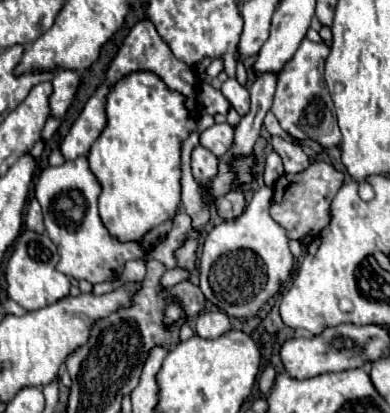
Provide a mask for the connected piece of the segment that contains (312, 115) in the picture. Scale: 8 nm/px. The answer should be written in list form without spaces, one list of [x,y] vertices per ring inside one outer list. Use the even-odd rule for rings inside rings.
[[[303,38],[291,62],[277,76],[277,90],[275,90],[275,98],[271,106],[271,112],[275,114],[275,118],[279,120],[281,128],[287,134],[301,140],[305,138],[315,140],[323,146],[323,150],[329,150],[341,144],[341,132],[333,132],[337,116],[333,110],[329,90],[323,80],[323,64],[327,56],[329,56],[327,44],[315,44]]]

